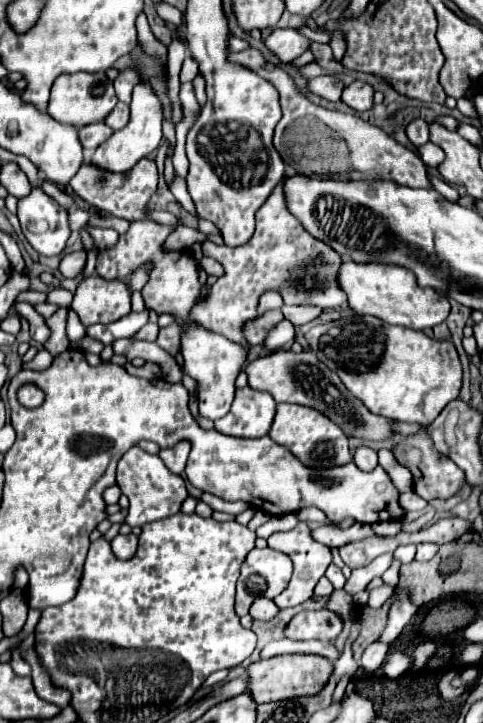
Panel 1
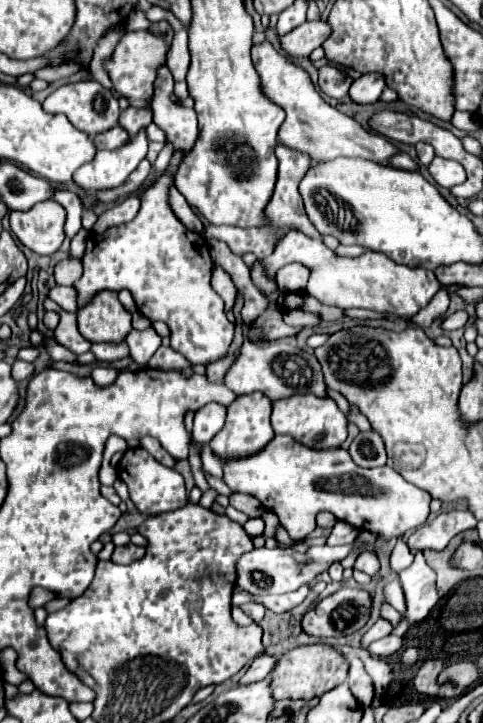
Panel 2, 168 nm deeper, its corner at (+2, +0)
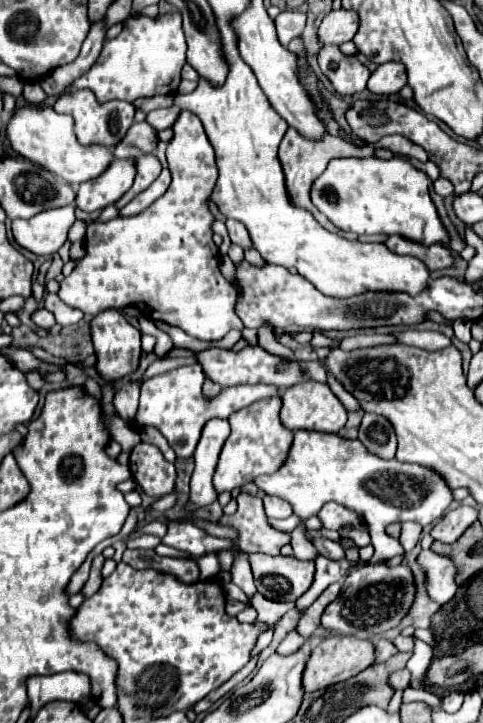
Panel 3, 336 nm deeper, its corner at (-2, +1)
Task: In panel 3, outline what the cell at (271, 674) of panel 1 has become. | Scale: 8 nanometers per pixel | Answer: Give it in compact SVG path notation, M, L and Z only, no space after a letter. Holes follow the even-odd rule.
M331 635L323 639L317 647L313 647L301 679L303 691L311 693L317 689L325 689L335 683L347 681L349 677L355 677L357 673L367 669L373 663L373 659L375 659L375 653L373 653L373 643L369 639L357 639L349 635Z

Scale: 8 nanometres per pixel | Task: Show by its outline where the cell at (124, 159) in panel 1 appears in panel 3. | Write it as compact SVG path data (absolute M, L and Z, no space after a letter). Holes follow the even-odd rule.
M113 159L97 179L77 185L77 207L93 213L113 205L133 185L135 175L135 159Z

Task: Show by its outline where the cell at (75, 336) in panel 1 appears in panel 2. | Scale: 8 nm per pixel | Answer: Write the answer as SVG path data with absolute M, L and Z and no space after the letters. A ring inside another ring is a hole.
M51 286L51 288L49 288L49 298L55 300L63 310L67 310L67 312L77 312L77 306L75 306L75 290L73 290L73 288L57 290L57 286Z

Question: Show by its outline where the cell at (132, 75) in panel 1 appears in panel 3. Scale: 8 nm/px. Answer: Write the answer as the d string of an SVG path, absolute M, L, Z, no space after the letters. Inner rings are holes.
M167 13L155 19L143 15L129 17L125 19L125 29L103 47L95 65L77 77L67 89L87 87L99 101L135 101L139 97L175 93L181 79L179 73L185 63L185 51L187 43L181 29L181 15Z

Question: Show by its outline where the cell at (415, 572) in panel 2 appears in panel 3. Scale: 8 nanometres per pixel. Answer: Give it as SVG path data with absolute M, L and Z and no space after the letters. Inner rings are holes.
M431 549L421 551L417 557L417 563L421 565L425 573L425 587L431 601L445 605L453 599L457 585L455 585L455 567L449 563L449 559L433 553Z

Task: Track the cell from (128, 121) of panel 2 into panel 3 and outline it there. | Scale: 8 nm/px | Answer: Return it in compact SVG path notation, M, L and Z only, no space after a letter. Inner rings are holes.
M179 107L155 109L155 111L149 111L149 113L147 113L145 121L147 121L147 123L153 127L153 129L161 131L161 129L169 129L169 127L175 123L177 115L179 115Z

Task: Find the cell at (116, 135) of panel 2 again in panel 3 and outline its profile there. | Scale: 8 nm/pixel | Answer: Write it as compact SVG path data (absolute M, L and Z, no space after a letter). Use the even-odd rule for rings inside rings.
M133 123L121 143L115 145L113 155L117 159L123 157L139 157L143 153L151 153L157 145L157 131L147 123Z

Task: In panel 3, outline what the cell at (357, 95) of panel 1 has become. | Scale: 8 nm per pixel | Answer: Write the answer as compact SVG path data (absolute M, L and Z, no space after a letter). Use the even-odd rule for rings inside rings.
M401 63L379 65L367 81L367 89L373 95L395 95L403 87L405 87L405 67L401 67Z

